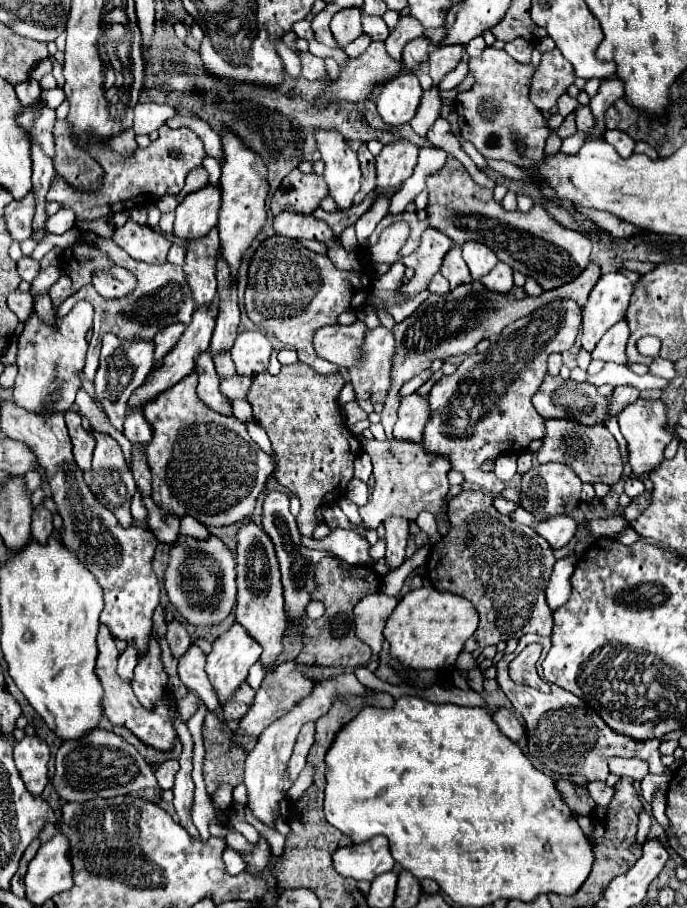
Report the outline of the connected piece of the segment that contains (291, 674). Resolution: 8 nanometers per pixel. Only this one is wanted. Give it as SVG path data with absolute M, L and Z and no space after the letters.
M288 661L284 665L280 665L272 675L266 675L260 689L256 691L254 703L250 705L250 711L246 713L246 717L242 717L242 721L238 723L236 735L246 735L246 737L258 737L258 733L262 733L262 729L266 729L270 723L274 723L278 717L282 717L284 713L288 713L302 697L308 697L314 691L314 685L318 685L318 681L306 677L304 673L298 671L298 665L295 661Z

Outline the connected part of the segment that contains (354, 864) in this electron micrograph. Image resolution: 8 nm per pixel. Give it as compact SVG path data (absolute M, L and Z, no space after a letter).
M378 835L364 845L342 847L334 853L334 867L340 875L352 877L356 881L366 879L372 881L374 877L392 871L394 859L388 849L386 837Z

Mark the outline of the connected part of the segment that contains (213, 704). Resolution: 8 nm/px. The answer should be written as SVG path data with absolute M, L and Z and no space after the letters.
M190 645L190 649L178 661L178 675L190 691L198 693L208 711L214 711L220 705L220 701L218 693L214 693L210 685L210 679L206 677L204 665L206 665L206 655L202 653L202 649L198 645Z

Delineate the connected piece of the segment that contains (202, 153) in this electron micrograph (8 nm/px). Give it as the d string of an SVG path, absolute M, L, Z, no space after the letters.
M162 125L158 129L158 139L152 141L146 149L138 149L132 157L122 157L116 151L108 149L102 143L90 145L90 155L102 165L104 169L104 185L98 193L78 193L74 191L66 181L54 179L52 187L46 195L46 201L56 201L64 209L72 209L76 213L78 221L96 221L100 217L112 217L114 213L128 211L142 201L146 205L155 203L162 195L178 195L184 187L184 181L192 169L202 167L202 161L206 157L206 149L202 139L182 127L182 129L170 129L168 125Z

